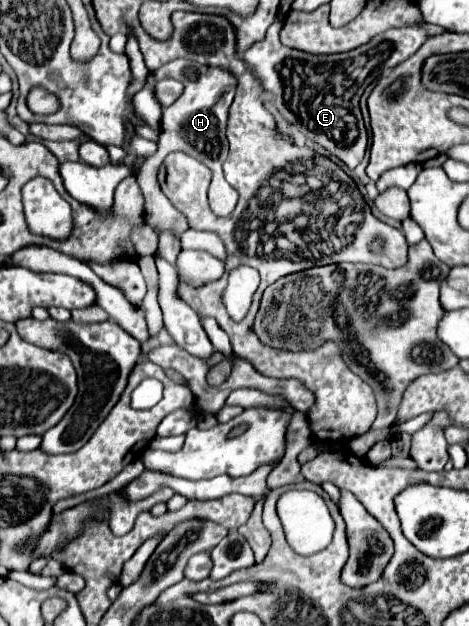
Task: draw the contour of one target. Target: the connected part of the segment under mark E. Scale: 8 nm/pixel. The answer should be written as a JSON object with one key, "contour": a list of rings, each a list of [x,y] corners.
{"contour":[[[275,20],[267,30],[265,40],[253,44],[253,48],[247,48],[243,60],[253,68],[263,88],[275,94],[275,104],[281,116],[305,138],[311,138],[317,144],[325,146],[349,168],[355,168],[363,160],[363,154],[367,150],[367,130],[359,108],[359,100],[365,88],[377,82],[381,76],[387,76],[385,72],[391,72],[403,60],[411,58],[429,36],[445,32],[433,24],[395,28],[349,52],[307,54],[281,44],[281,26],[283,24]]]}

